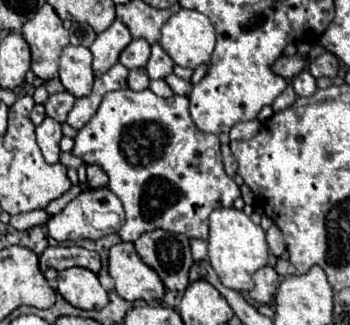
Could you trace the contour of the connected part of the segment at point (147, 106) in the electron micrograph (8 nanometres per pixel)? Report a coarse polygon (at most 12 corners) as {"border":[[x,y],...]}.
{"border":[[107,93],[73,153],[101,165],[123,241],[207,239],[239,185],[189,99]]}

